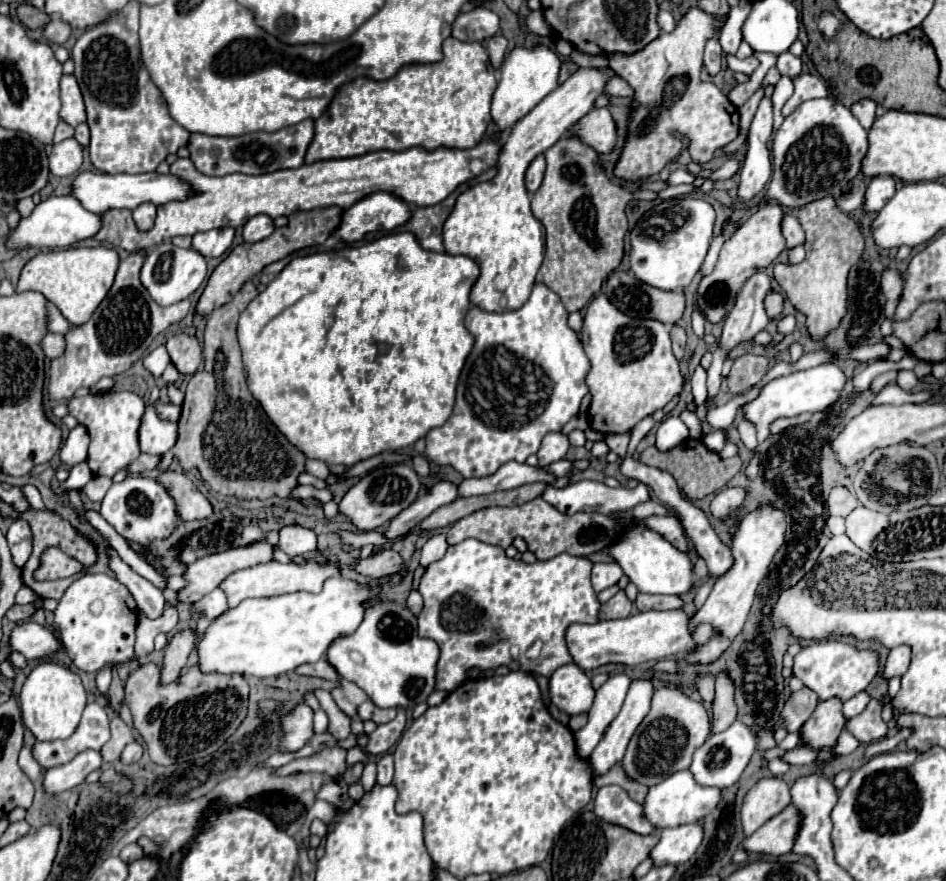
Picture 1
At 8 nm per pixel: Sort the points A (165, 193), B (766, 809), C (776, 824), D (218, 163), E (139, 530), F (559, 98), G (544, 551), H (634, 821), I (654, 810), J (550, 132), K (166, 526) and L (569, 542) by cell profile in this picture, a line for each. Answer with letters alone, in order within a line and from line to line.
A
B
C
D
E K
F J
G L
H
I

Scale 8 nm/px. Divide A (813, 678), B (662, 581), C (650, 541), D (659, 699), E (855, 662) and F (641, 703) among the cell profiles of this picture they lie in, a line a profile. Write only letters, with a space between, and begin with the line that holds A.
A E
B C
D
F

